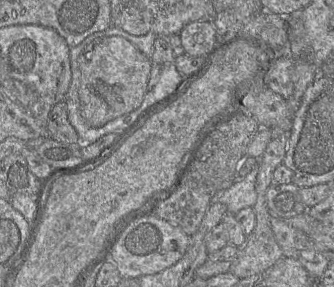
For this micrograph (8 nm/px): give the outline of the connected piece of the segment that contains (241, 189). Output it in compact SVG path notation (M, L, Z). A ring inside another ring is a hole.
M257 162L244 179L235 180L228 188L216 194L216 201L226 206L227 213L235 215L241 209L253 208L257 201L255 183L258 171L259 163Z

